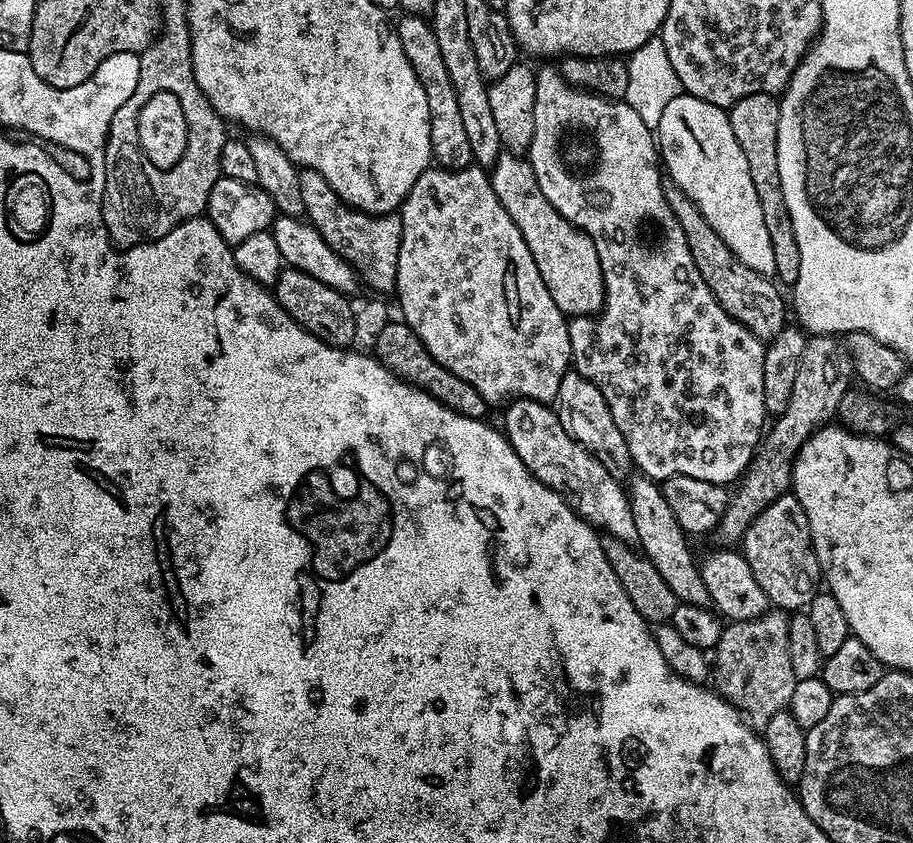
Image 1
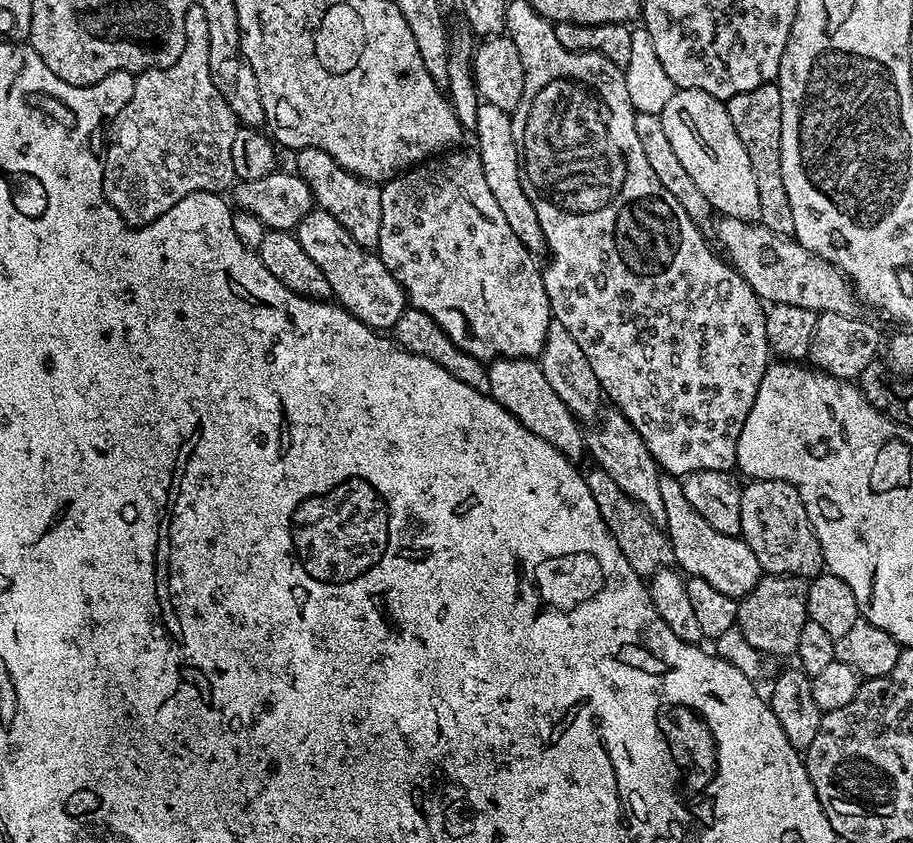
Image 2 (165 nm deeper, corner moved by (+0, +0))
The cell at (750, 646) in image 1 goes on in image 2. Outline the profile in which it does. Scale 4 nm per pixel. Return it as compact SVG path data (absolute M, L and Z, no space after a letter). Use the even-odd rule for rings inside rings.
M763 575L754 590L738 602L737 627L748 644L769 656L793 655L808 619L807 583L801 577Z

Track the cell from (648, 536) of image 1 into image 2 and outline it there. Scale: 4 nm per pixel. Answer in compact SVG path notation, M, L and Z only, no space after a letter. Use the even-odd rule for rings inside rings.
M609 410L603 413L602 419L595 425L596 429L586 436L587 451L596 459L595 463L618 482L618 486L628 495L631 500L635 500L653 520L660 522L664 519L664 507L662 506L662 494L660 493L661 471L658 469L656 459L650 454L646 442L630 426L630 422L621 412Z

